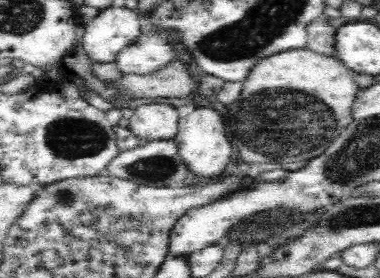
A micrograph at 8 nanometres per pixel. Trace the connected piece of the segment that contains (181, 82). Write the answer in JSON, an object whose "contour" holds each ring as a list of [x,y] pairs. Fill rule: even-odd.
{"contour":[[[174,61],[148,76],[129,74],[123,80],[127,92],[138,97],[186,98],[196,88],[200,79],[190,72],[190,66],[181,61]]]}

